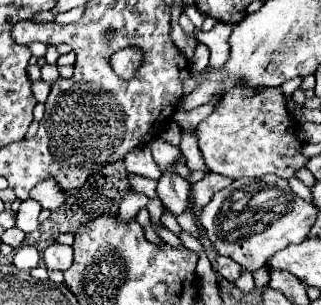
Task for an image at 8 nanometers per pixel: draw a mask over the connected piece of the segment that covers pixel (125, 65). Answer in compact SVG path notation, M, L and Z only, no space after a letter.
M124 48L110 60L112 70L122 78L132 78L134 70L138 68L138 62L142 62L142 54L138 54L138 50L134 48Z

